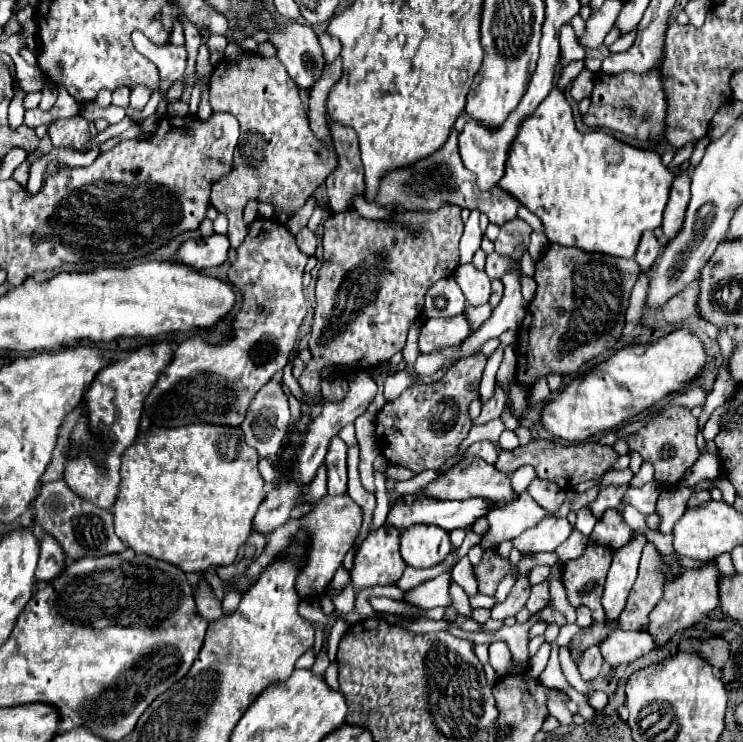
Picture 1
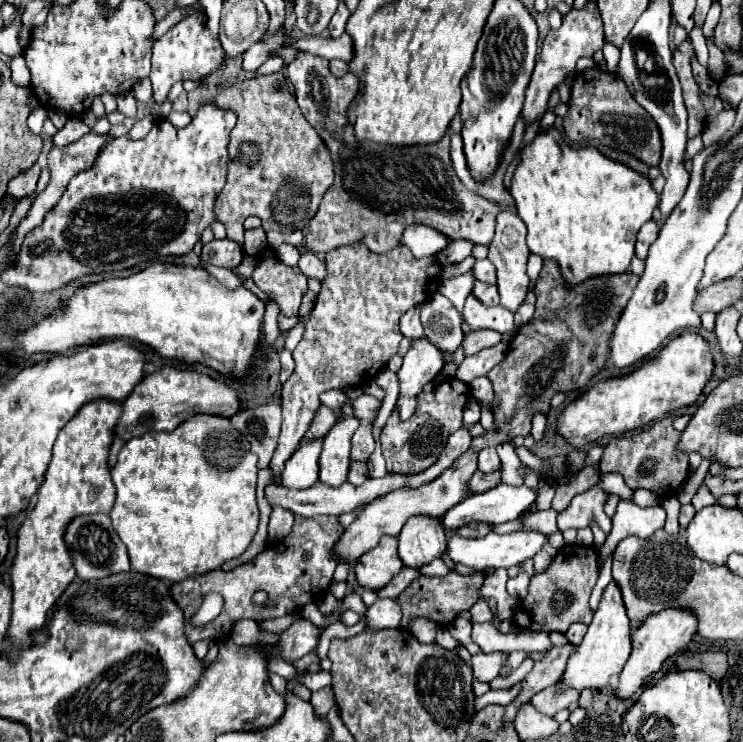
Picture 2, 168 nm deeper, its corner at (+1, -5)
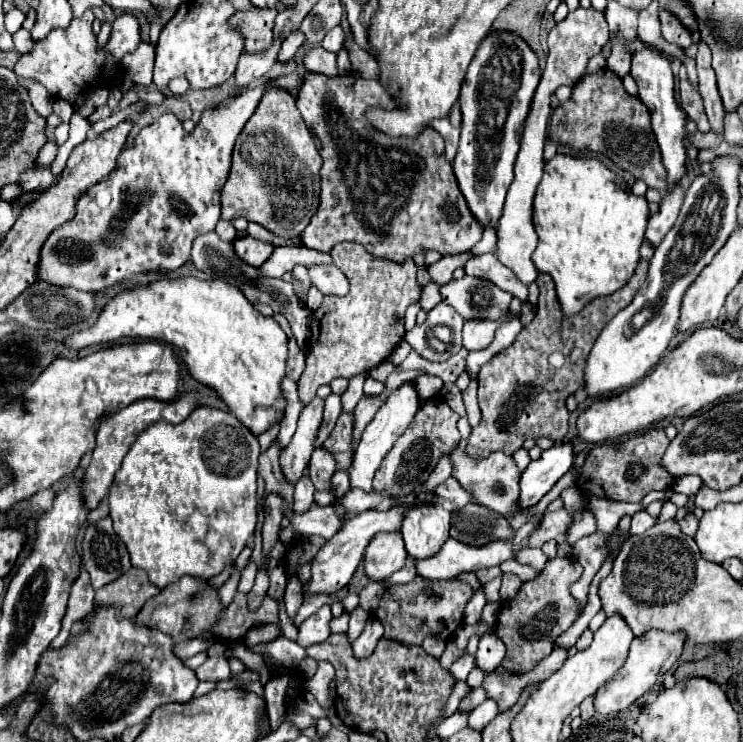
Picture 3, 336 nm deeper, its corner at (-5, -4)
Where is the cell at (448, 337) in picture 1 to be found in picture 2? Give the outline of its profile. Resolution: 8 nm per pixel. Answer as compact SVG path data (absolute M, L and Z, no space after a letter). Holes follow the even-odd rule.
M426 336L412 342L412 348L404 356L404 364L398 370L400 378L400 418L410 418L414 414L414 396L422 392L422 386L436 380L444 366L444 350L440 350Z

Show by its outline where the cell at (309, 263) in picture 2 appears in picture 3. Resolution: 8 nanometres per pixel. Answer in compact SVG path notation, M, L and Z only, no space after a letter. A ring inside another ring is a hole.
M314 265L314 267L310 267L310 279L312 279L314 287L320 289L322 295L344 297L348 293L348 281L338 267Z

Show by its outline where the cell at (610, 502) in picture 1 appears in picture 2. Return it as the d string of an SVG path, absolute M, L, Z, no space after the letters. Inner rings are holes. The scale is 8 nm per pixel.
M594 486L574 496L570 506L564 512L560 512L558 528L564 532L570 528L580 530L580 528L588 528L590 524L598 524L604 532L610 532L612 520L604 512L606 498L608 498L608 492L604 492L600 486Z

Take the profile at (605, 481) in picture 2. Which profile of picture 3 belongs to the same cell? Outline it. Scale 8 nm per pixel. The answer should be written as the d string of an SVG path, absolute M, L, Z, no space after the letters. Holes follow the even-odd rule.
M671 488L664 491L651 491L642 499L642 505L648 507L650 503L656 500L661 500L663 502L668 501L672 494L673 490Z

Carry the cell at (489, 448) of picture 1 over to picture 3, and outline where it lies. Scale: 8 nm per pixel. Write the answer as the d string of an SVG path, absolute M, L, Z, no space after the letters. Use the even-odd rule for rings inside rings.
M456 451L450 457L452 463L452 477L456 477L456 481L462 485L462 489L470 491L472 499L478 501L478 505L484 505L492 511L496 511L502 517L510 517L520 513L522 509L518 507L518 497L520 497L520 475L522 471L518 469L518 465L514 463L514 459L502 451L494 451L484 459L474 459L464 451Z

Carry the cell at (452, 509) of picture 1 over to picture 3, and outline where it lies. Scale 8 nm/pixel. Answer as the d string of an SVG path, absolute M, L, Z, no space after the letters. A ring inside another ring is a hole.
M560 443L552 449L542 451L538 461L532 461L520 479L520 505L528 509L536 505L554 485L556 481L568 473L574 463L574 447L572 443Z

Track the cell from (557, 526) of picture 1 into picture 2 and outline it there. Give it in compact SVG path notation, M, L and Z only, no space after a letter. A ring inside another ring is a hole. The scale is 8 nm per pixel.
M490 532L484 538L478 540L470 540L470 538L462 538L458 534L450 536L448 540L448 554L452 558L452 562L460 562L466 564L474 570L486 570L486 568L510 568L516 566L528 558L534 558L542 546L548 542L548 536L542 532L514 532L514 534L494 534Z

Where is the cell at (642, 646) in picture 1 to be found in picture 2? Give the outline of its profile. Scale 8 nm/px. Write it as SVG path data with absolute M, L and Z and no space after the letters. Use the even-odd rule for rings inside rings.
M610 582L604 588L604 594L600 598L600 604L594 612L594 620L588 626L588 632L578 646L576 654L568 660L566 674L562 678L562 684L572 688L606 688L612 674L620 674L626 660L630 658L632 642L630 642L630 620L626 616L626 606L622 600L620 586L616 582Z

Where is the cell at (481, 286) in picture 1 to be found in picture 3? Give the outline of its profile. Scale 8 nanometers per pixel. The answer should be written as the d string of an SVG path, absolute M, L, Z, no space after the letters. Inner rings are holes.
M510 313L500 321L466 321L462 331L462 347L470 353L486 349L492 343L494 331L498 329L498 325L506 321L510 321Z

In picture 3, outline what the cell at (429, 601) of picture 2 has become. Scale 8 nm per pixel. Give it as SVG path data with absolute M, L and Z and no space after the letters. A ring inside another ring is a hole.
M416 577L406 585L390 587L380 599L374 617L384 625L384 637L396 639L404 645L422 645L426 637L450 639L460 627L464 617L464 607L470 601L470 585L458 579L454 581L430 581Z

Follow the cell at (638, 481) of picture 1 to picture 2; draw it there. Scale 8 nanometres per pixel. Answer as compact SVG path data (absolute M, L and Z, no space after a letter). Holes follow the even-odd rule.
M638 488L638 490L634 490L634 502L640 504L640 506L656 506L658 504L658 496L648 492L648 490Z

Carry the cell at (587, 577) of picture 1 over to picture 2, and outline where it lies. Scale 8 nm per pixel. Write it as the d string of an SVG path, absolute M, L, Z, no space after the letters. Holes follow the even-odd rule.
M564 546L558 550L556 558L548 566L546 572L532 576L530 592L520 602L520 608L530 614L530 628L532 630L544 630L544 632L566 632L572 622L592 622L592 608L588 604L590 594L596 586L600 574L600 558L598 552L592 546Z

